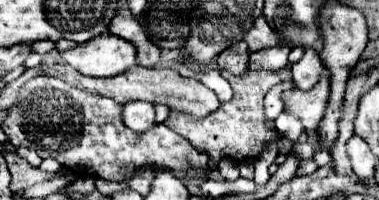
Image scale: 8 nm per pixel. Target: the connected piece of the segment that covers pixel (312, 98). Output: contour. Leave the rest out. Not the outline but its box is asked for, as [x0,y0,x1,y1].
[283,71,331,131]

